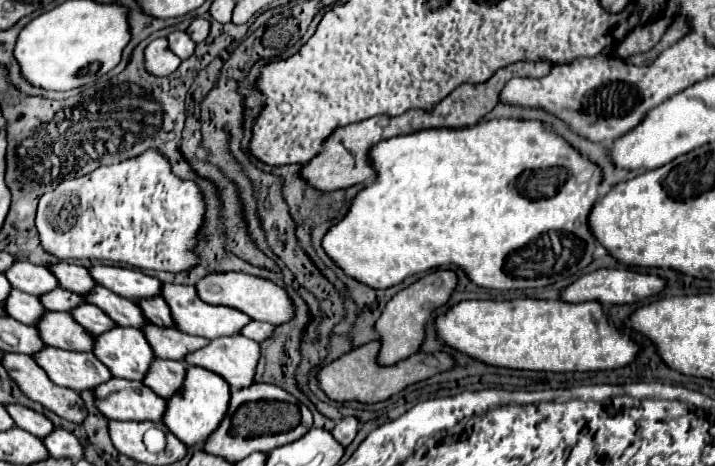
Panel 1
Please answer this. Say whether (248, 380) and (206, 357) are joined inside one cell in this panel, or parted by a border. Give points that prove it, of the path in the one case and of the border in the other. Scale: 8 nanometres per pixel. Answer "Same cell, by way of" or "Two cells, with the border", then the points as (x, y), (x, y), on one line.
Same cell, by way of (228, 366)

